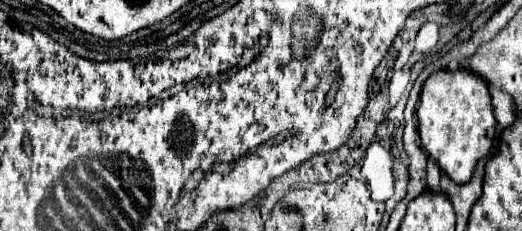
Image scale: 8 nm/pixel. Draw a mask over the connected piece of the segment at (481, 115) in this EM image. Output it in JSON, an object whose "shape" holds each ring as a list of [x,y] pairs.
{"shape":[[[469,69],[459,71],[435,71],[423,85],[423,93],[417,107],[419,137],[427,155],[439,163],[439,167],[455,179],[455,183],[467,183],[475,165],[489,153],[495,137],[495,117],[489,87],[483,77]]]}

